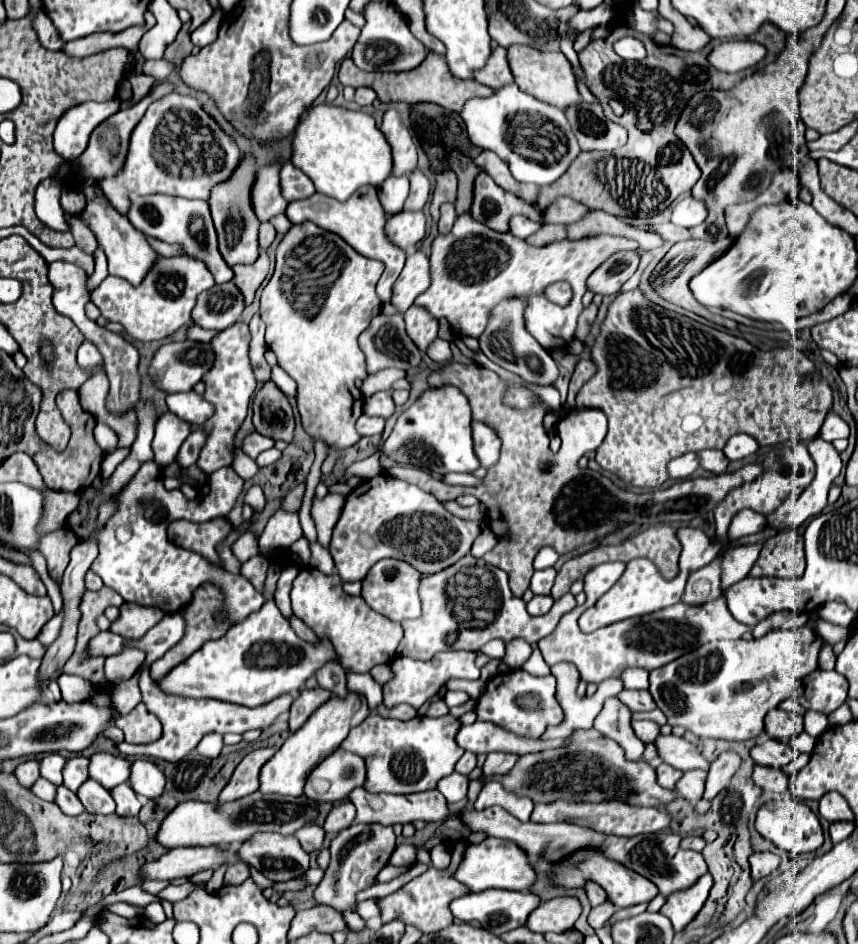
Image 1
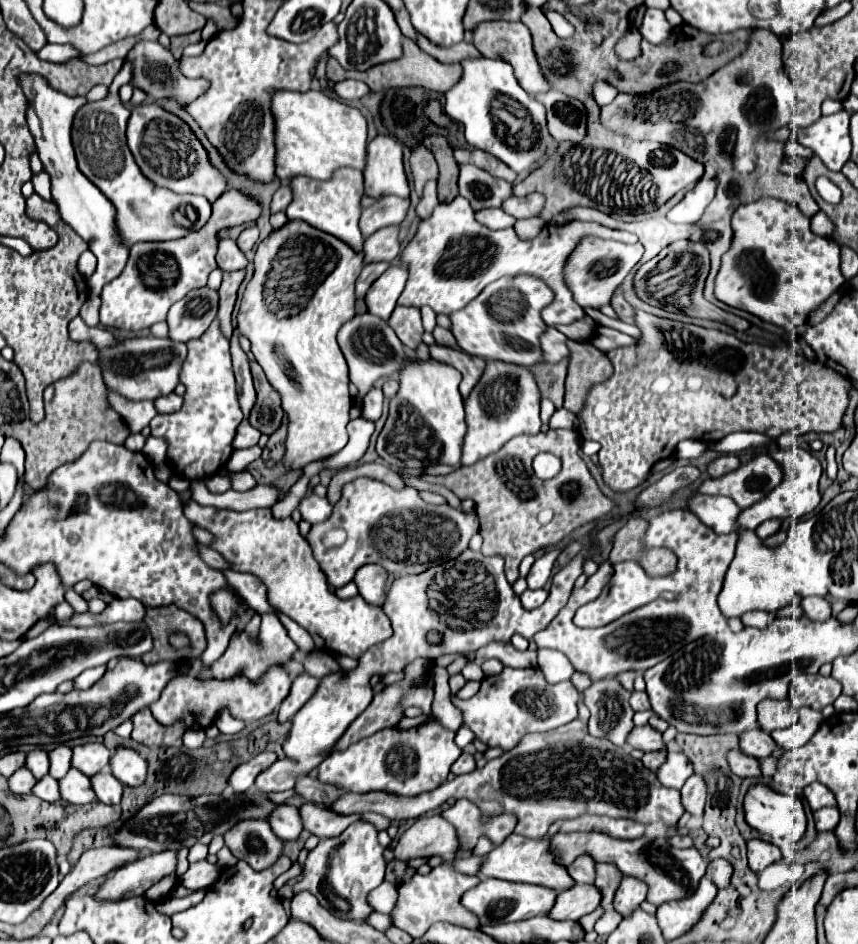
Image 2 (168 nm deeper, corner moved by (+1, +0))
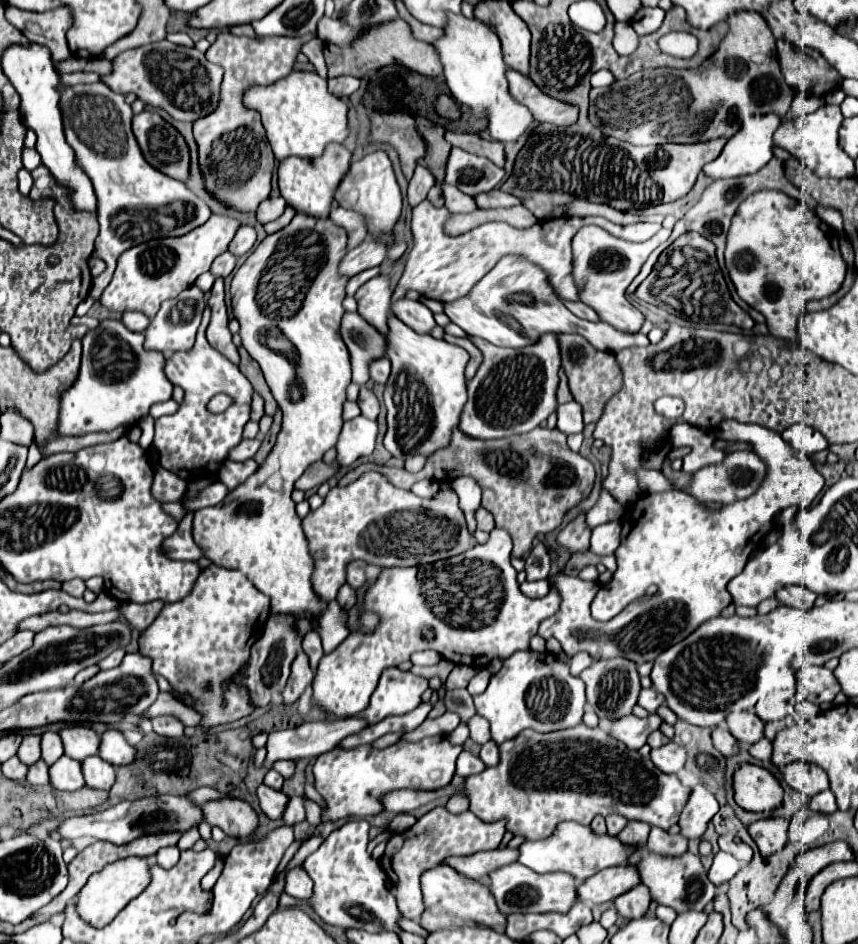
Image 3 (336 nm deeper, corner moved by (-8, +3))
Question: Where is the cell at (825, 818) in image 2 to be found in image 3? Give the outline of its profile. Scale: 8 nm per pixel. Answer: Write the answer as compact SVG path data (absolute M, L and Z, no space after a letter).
M822 791L818 795L814 795L810 799L810 811L816 811L816 813L824 813L824 815L830 815L834 811L838 811L836 807L836 799L830 791Z

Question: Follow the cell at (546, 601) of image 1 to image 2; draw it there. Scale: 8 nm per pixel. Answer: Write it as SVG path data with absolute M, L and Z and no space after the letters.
M525 590L521 596L521 604L527 608L527 610L533 610L533 608L539 608L545 600L547 600L547 590Z

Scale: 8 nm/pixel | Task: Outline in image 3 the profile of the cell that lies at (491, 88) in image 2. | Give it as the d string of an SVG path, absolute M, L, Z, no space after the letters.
M448 15L446 35L434 43L440 61L444 65L444 77L452 91L456 103L470 107L478 119L488 121L488 131L494 141L518 141L534 131L534 119L528 107L512 99L508 91L508 65L504 63L504 53L496 33L488 31L478 19L466 19L464 15Z

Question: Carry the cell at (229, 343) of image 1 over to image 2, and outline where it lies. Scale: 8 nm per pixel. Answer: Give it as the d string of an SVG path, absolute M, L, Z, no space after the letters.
M211 324L199 338L187 342L187 358L181 364L179 382L185 386L183 408L151 420L151 436L167 442L167 462L185 480L205 480L219 472L233 452L233 438L243 420L237 402L237 388L231 366L229 342L219 334L219 324Z

